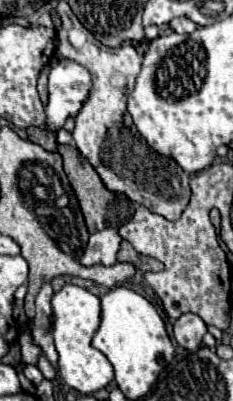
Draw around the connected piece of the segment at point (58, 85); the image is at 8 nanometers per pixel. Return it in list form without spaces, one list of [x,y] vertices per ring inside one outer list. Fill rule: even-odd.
[[[66,58],[58,60],[48,76],[48,102],[44,106],[46,128],[50,132],[62,130],[64,122],[82,110],[90,90],[92,78],[84,66]]]

